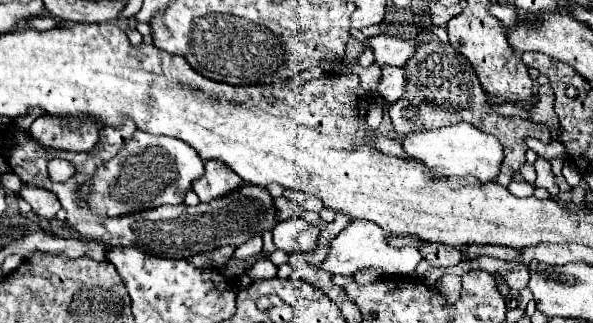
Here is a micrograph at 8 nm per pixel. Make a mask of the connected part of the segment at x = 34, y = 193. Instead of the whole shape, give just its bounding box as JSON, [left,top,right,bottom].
[20,186,62,218]

